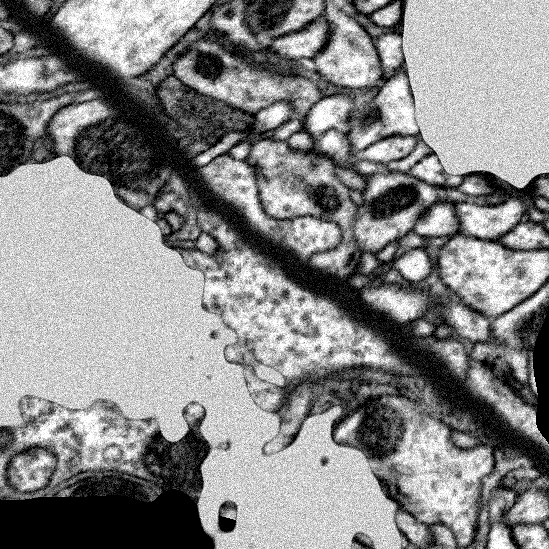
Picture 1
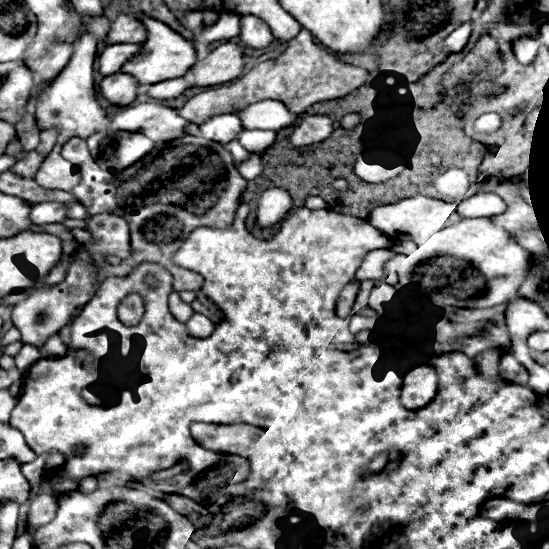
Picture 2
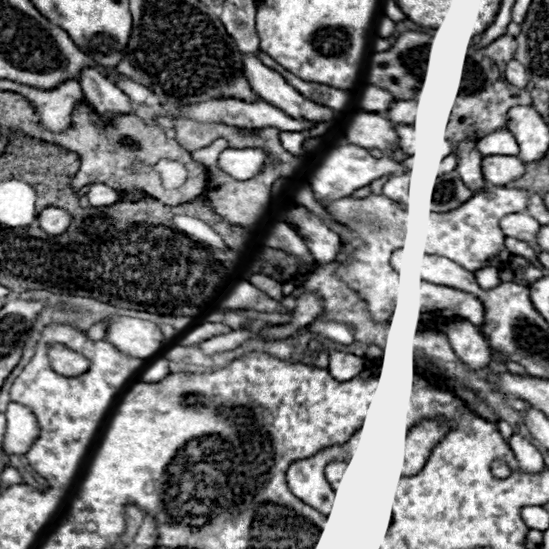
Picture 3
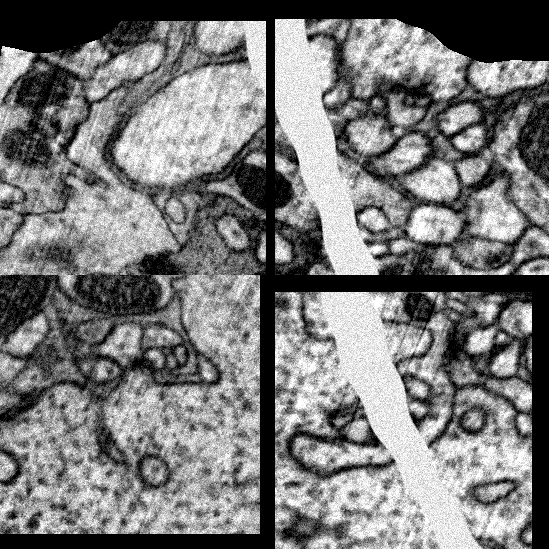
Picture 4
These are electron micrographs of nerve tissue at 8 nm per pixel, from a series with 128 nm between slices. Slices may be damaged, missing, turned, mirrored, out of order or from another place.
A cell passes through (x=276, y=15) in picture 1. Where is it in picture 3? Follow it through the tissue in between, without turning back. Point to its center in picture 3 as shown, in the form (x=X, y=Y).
(x=364, y=130)

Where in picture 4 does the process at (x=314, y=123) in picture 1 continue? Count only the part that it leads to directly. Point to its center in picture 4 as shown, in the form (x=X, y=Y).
(x=431, y=225)

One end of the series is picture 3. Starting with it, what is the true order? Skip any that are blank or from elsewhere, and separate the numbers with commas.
3, 2, 4, 1

